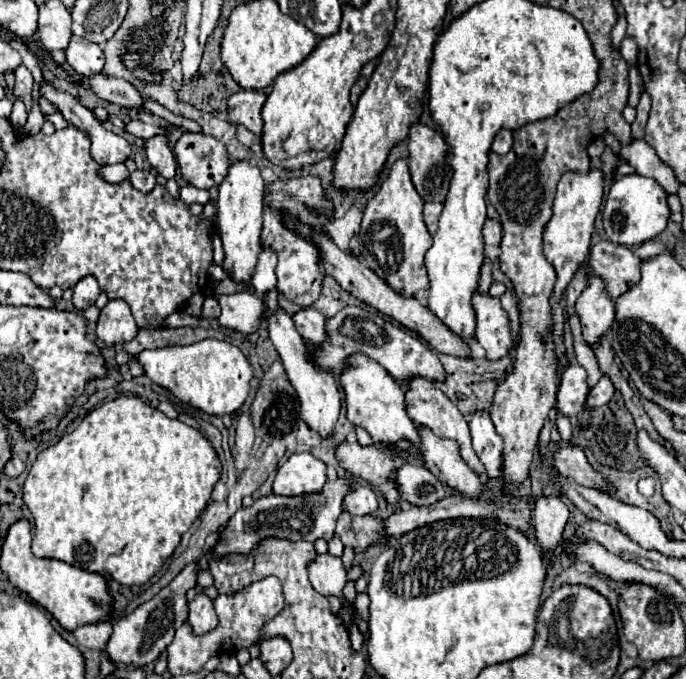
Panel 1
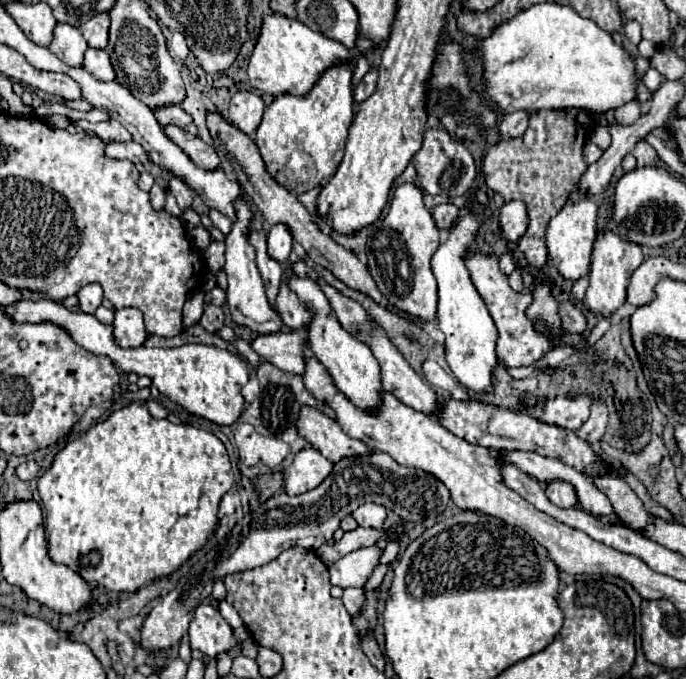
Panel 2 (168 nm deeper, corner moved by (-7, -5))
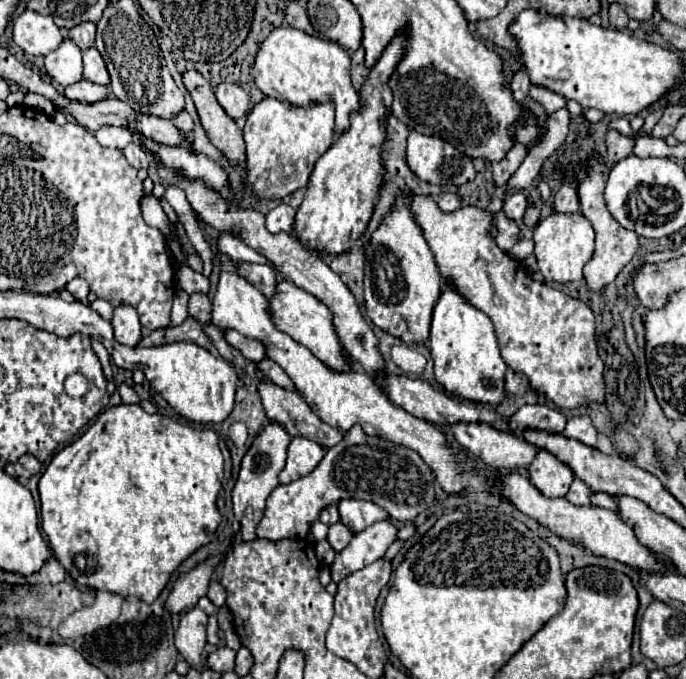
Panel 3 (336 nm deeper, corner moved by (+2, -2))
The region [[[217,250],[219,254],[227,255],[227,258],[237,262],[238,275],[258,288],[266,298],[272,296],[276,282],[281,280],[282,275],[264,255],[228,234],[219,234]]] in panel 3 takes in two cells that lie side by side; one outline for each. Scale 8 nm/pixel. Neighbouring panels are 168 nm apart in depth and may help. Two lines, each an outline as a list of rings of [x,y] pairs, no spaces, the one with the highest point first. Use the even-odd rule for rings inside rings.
[[[219,234],[217,250],[219,254],[227,255],[227,258],[235,262],[247,261],[249,263],[270,266],[274,271],[275,278],[277,280],[281,280],[282,278],[279,269],[272,262],[261,253],[258,253],[258,251],[254,251],[251,247],[246,246],[246,243],[234,238],[233,235]]]
[[[240,261],[237,264],[238,275],[243,279],[247,279],[251,285],[258,288],[266,298],[272,296],[275,292],[277,278],[275,278],[274,271],[270,266],[249,263],[247,261]]]

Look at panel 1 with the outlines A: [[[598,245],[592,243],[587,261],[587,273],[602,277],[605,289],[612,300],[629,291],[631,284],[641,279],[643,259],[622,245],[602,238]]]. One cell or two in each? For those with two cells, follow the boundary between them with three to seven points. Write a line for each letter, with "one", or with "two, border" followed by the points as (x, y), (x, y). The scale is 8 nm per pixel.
A: one

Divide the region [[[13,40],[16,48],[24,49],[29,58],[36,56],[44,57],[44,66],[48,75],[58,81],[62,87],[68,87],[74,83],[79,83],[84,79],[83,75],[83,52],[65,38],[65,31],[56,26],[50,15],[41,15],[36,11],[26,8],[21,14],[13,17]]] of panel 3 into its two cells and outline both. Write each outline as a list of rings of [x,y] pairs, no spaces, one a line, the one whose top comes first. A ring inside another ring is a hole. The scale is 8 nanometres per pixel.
[[[26,8],[13,17],[13,40],[16,48],[24,49],[29,58],[44,57],[61,47],[65,31],[56,26],[50,15],[41,15]]]
[[[68,38],[57,50],[44,56],[44,66],[48,75],[65,88],[84,79],[83,52]]]

